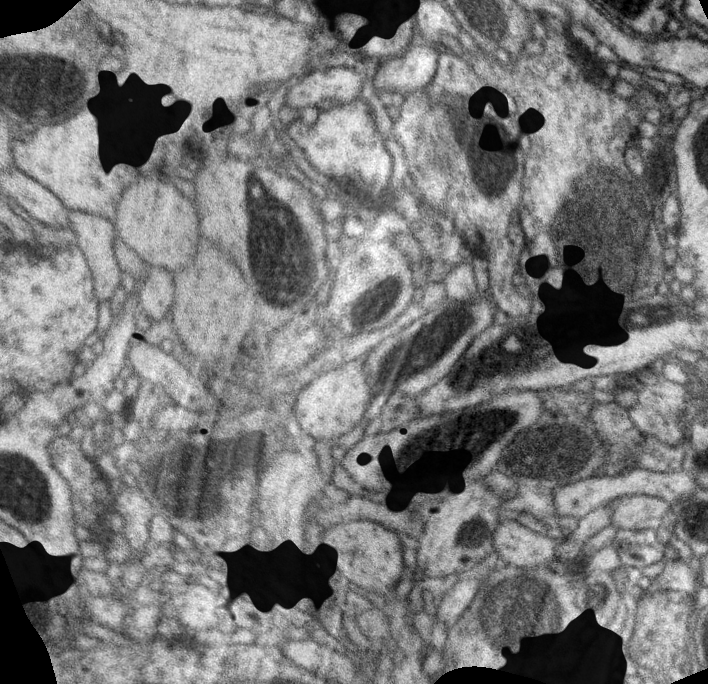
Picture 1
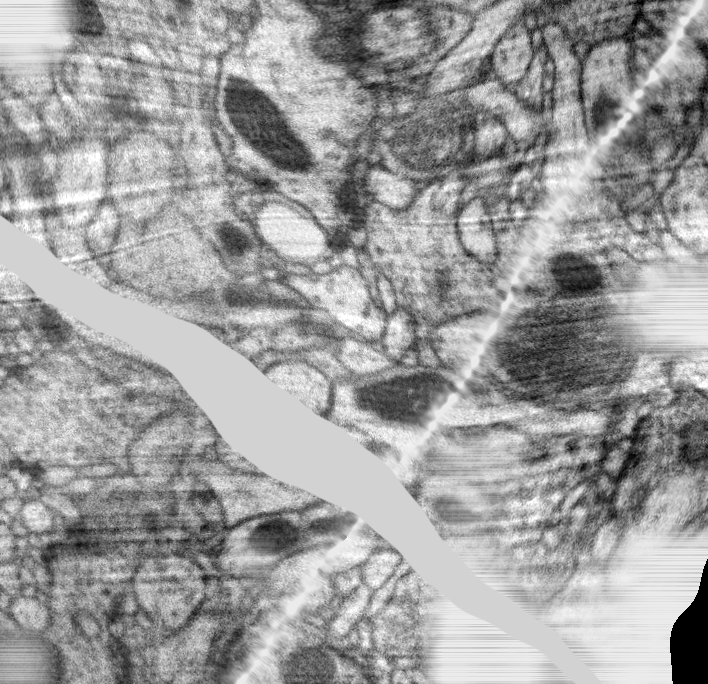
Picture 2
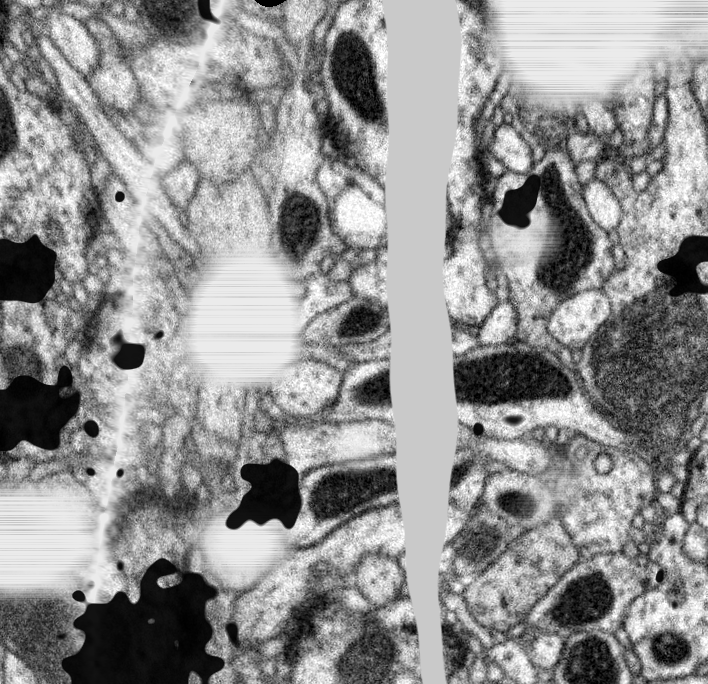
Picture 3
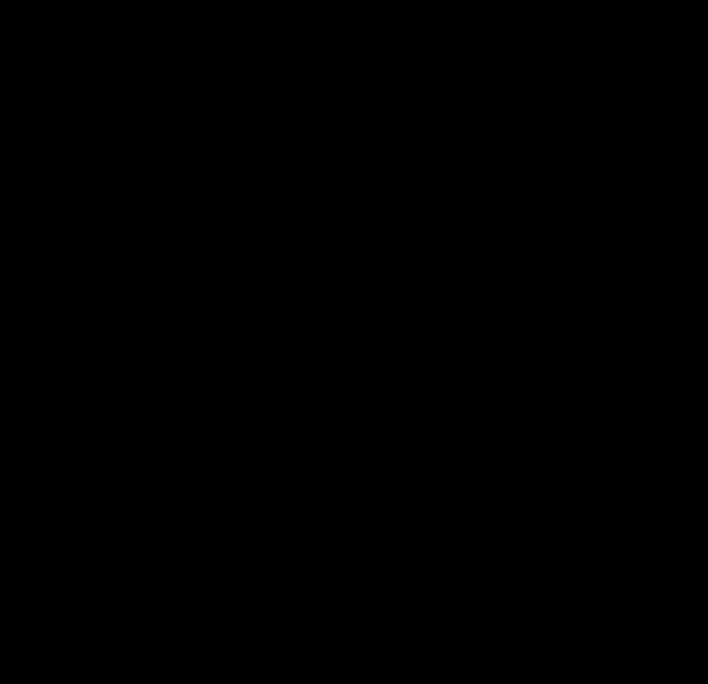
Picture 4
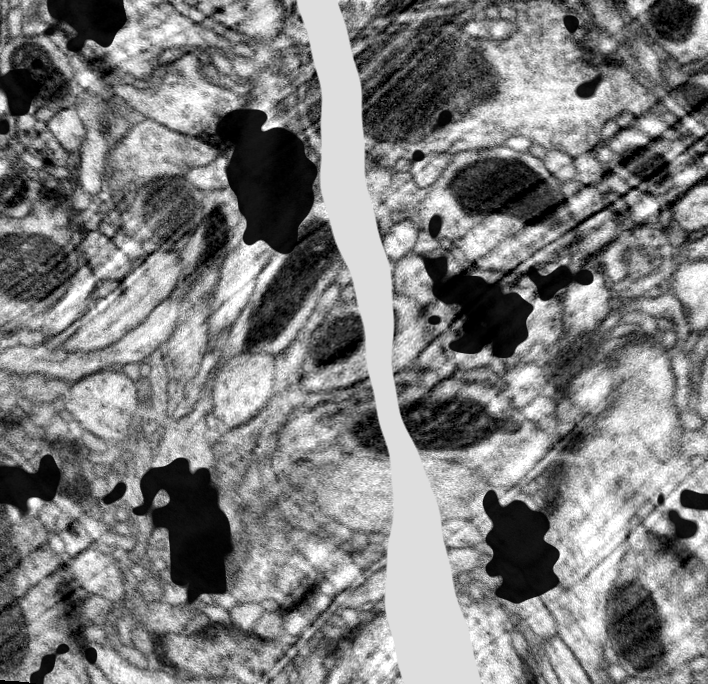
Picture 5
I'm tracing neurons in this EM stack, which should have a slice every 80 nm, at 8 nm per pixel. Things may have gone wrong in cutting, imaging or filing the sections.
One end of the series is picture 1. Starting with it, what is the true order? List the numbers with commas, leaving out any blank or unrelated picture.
1, 5, 3, 2

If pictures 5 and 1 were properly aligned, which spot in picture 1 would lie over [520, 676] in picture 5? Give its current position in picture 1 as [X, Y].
[20, 259]

